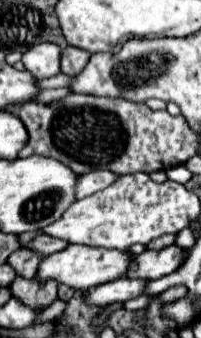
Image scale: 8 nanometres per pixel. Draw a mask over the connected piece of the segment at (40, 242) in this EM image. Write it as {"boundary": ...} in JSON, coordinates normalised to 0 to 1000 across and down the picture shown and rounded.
{"boundary":[[[189,692],[159,716],[129,722],[129,734],[159,740],[159,746],[189,746],[189,751],[209,751],[209,757],[249,757],[249,751],[269,751],[269,746],[318,740],[328,722],[318,722],[318,710],[259,710],[249,698]]]}

